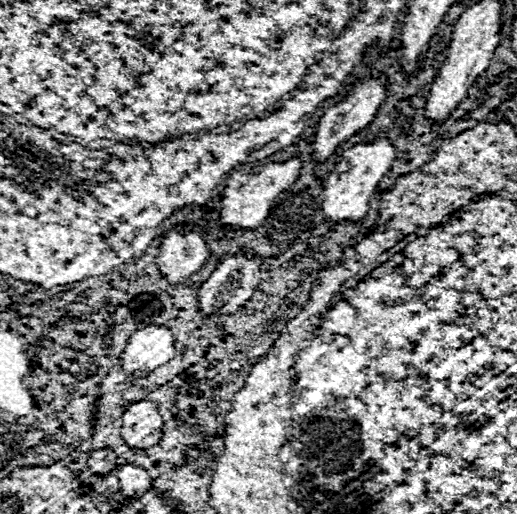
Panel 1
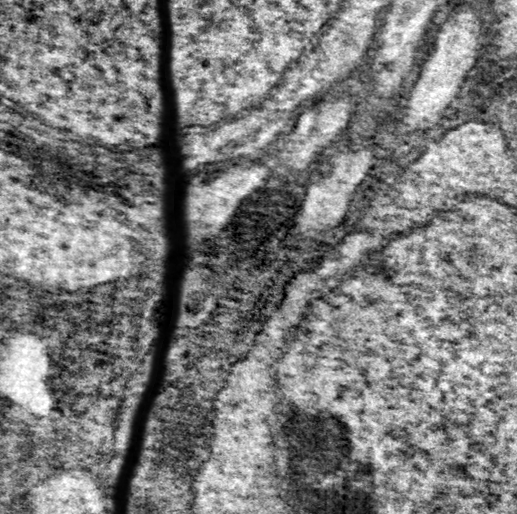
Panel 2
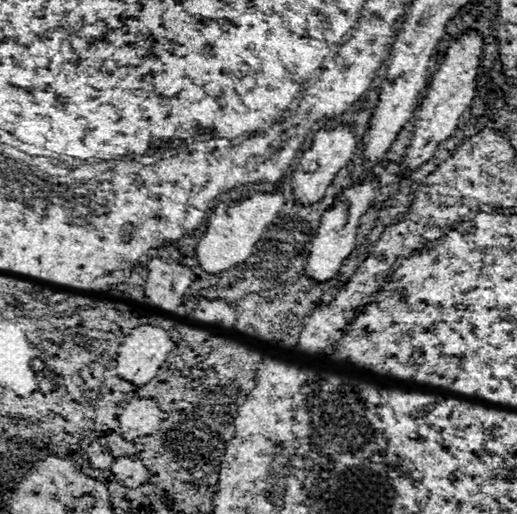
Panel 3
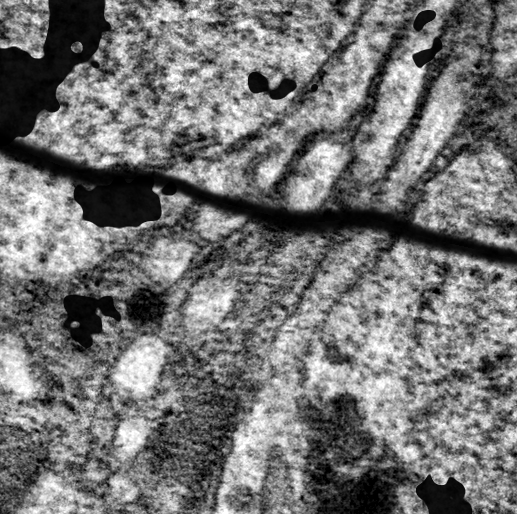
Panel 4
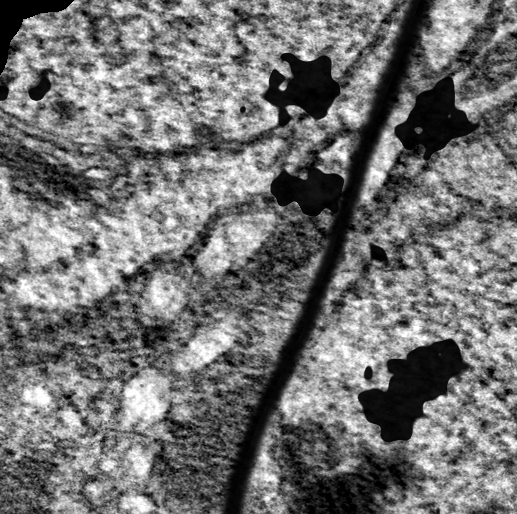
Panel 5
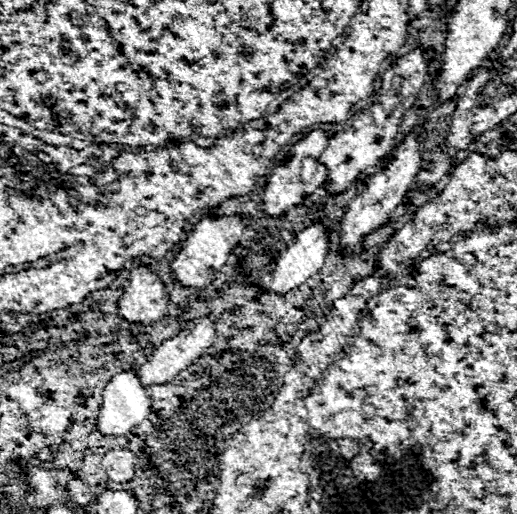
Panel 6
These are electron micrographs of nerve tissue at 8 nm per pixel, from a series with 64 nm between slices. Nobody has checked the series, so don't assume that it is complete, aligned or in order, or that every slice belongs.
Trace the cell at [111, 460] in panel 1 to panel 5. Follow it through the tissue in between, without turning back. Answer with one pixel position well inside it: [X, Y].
[99, 492]

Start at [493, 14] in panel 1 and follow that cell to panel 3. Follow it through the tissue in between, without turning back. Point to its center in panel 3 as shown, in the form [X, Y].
[453, 87]

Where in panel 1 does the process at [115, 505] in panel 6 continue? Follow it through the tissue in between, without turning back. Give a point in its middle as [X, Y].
[134, 481]

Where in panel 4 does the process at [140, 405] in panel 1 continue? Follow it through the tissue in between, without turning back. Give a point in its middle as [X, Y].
[131, 435]

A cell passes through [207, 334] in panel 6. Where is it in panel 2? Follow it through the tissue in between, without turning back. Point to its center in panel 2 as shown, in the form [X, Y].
[190, 300]

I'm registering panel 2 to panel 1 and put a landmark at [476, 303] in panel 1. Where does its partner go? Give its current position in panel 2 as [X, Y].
[465, 302]

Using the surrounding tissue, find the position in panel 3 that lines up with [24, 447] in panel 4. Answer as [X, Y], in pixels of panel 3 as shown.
[27, 437]

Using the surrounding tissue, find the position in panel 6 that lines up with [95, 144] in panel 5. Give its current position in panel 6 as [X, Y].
[84, 141]

